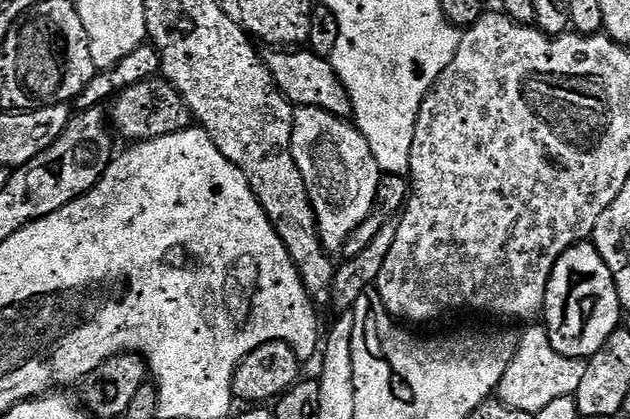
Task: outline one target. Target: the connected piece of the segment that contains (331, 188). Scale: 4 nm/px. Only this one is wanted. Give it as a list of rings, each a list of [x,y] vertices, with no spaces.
[[[321,108],[295,109],[292,117],[292,153],[314,206],[316,229],[320,232],[320,241],[329,250],[340,250],[350,238],[351,232],[367,219],[373,208],[377,206],[377,192],[382,175],[378,162],[355,123]]]

